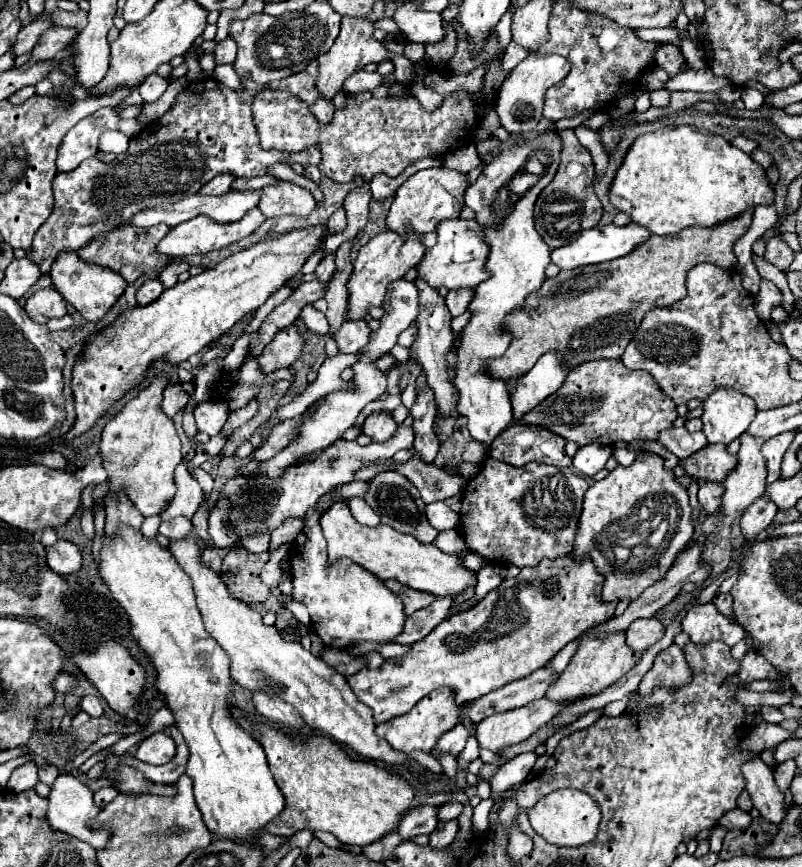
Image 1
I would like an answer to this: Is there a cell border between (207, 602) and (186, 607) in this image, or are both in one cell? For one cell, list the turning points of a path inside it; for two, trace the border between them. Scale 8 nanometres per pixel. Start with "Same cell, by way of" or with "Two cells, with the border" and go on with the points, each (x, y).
Two cells, with the border (172, 555), (176, 563), (185, 569), (185, 572), (192, 580), (195, 600), (206, 631), (227, 653)

